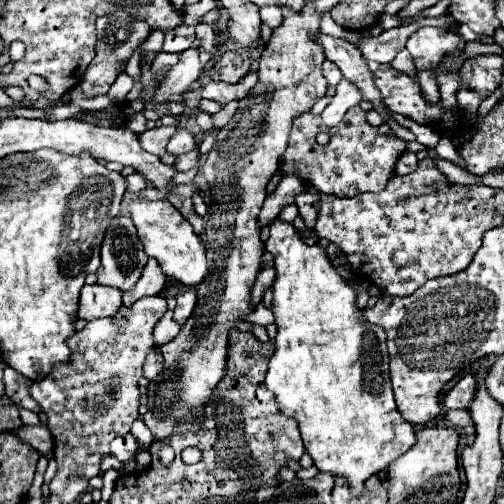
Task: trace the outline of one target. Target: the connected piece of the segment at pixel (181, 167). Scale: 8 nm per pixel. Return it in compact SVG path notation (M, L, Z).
M192 149L192 151L176 157L174 167L176 167L178 171L188 171L188 169L194 169L194 167L198 165L198 161L200 161L200 153L198 153L198 149Z

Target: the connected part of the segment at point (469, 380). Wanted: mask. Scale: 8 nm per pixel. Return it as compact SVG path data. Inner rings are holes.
M464 373L458 383L444 395L442 405L446 409L468 409L476 391L476 379L470 373Z

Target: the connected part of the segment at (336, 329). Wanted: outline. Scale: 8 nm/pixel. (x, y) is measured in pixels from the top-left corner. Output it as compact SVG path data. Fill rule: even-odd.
M280 217L270 225L270 253L274 255L274 267L276 267L276 279L272 283L272 313L276 317L276 327L278 327L278 333L276 333L276 351L274 355L270 357L270 367L268 367L268 373L266 373L266 387L276 395L278 399L278 407L280 411L286 415L286 417L292 417L298 421L300 425L300 433L302 433L302 439L304 439L304 447L306 451L310 453L310 457L314 459L314 465L320 469L320 471L328 471L332 475L342 475L348 479L348 485L352 489L354 495L360 495L364 491L364 481L370 477L370 475L380 475L386 471L386 467L398 459L402 453L406 453L410 449L412 443L416 443L416 435L414 435L414 427L404 421L404 417L398 413L396 409L396 403L394 403L394 395L392 395L392 385L390 385L390 375L388 375L388 347L386 347L386 333L378 327L378 325L368 325L368 321L362 321L362 311L356 307L356 291L354 287L344 281L338 271L334 269L334 265L330 263L328 255L326 255L326 249L320 247L320 245L306 245L296 227L292 223L286 223L282 221Z

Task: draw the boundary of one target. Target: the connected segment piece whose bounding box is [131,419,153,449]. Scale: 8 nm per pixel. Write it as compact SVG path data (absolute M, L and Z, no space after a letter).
M140 419L134 421L131 427L131 433L146 449L152 444L153 437L150 430Z

